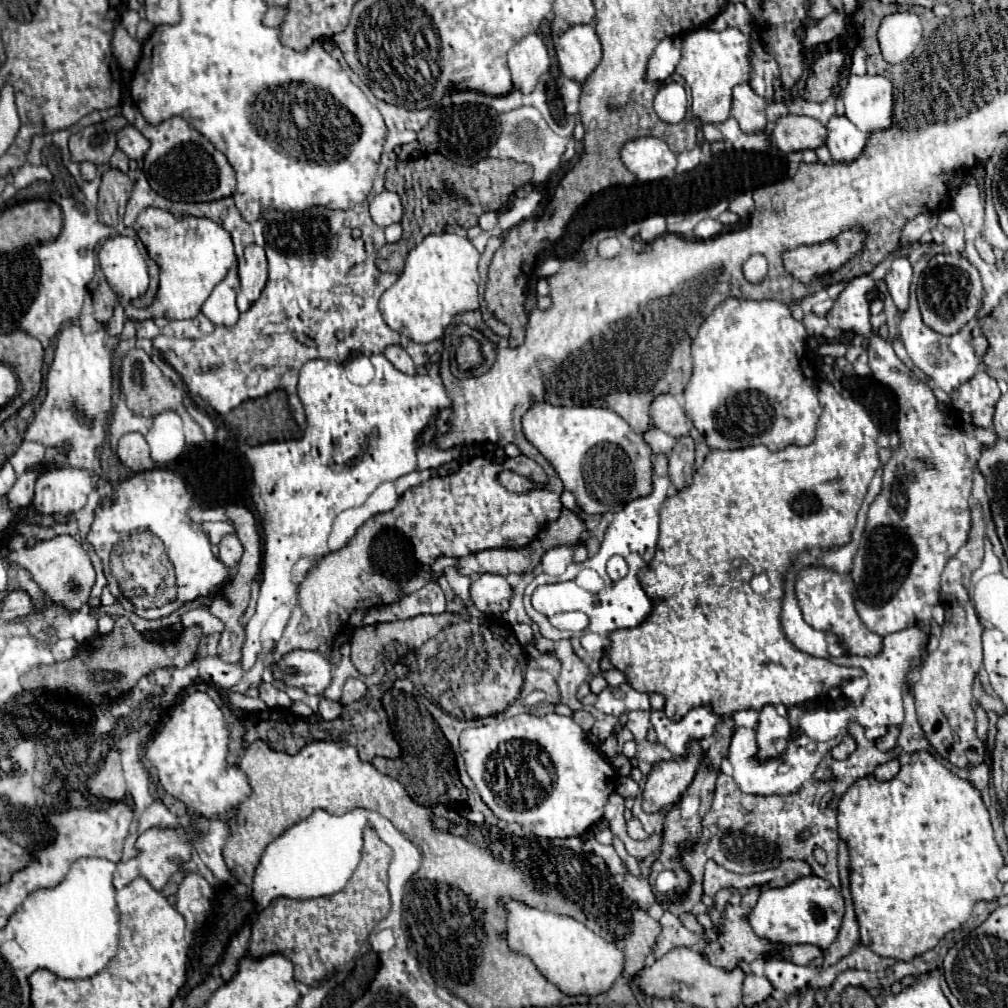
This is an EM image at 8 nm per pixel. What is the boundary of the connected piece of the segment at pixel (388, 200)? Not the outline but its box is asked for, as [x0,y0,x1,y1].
[370,191,402,227]

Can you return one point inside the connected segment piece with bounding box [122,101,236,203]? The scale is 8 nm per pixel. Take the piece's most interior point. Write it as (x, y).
(181, 165)

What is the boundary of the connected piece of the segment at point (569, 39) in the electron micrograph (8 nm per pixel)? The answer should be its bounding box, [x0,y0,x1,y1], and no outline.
[556,25,602,83]

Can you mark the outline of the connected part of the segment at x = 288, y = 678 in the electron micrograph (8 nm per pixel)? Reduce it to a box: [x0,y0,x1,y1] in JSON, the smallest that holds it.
[272,649,332,695]

